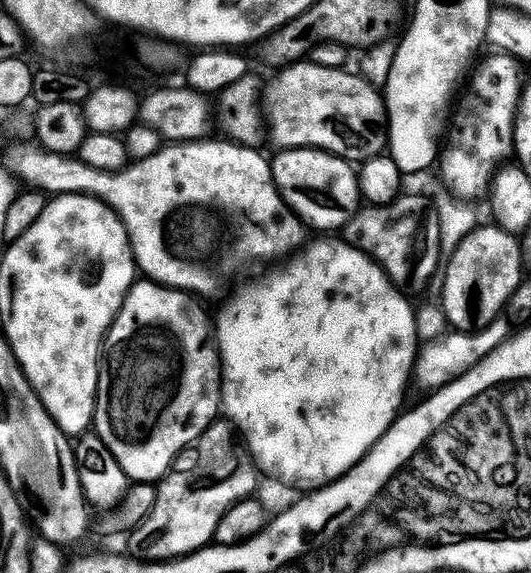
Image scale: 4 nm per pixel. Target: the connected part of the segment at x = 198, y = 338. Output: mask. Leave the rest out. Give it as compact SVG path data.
M137 281L129 291L129 296L125 298L125 304L117 314L117 320L109 329L109 334L103 344L103 358L101 361L101 376L97 386L97 408L93 414L93 427L95 434L102 439L103 445L114 455L115 461L129 476L134 484L148 483L156 484L169 474L173 463L177 459L177 454L184 447L189 447L198 442L201 436L215 420L222 410L221 405L221 352L217 349L217 340L215 338L215 327L211 322L211 315L200 307L194 296L172 287L162 287L161 284L152 281Z

